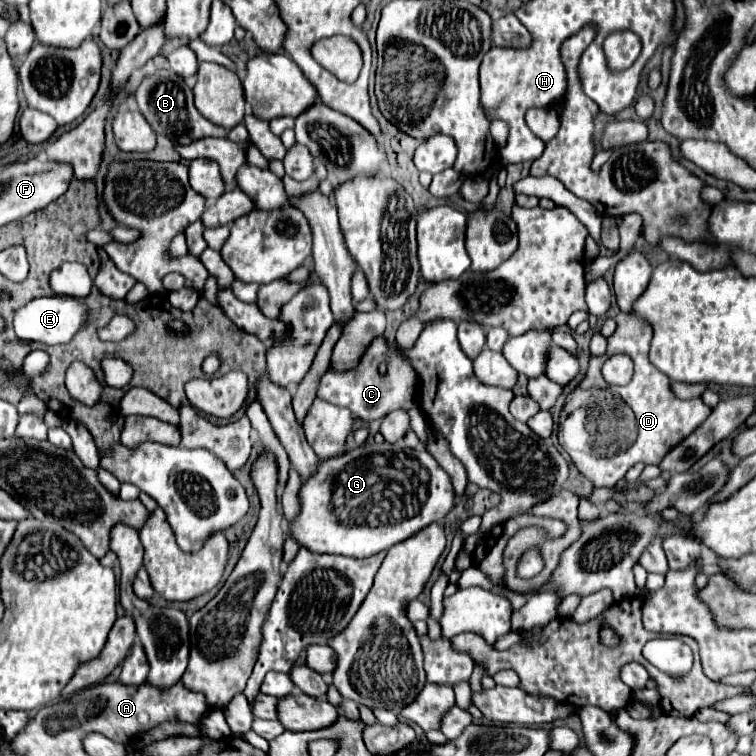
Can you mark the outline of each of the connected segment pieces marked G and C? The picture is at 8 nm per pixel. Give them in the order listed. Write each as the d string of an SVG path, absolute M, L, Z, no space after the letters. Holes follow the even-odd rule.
M365 443L339 457L323 461L309 479L303 479L299 505L297 517L289 521L289 533L295 537L299 547L311 549L311 553L361 559L387 551L391 545L405 541L429 523L443 521L455 505L455 493L451 489L449 475L425 449L409 449L399 443Z
M377 337L369 349L365 351L363 359L359 361L359 365L347 373L333 373L331 369L321 377L319 383L319 391L317 397L325 399L333 405L339 407L347 407L355 417L363 419L363 421L375 421L375 419L383 419L387 413L395 411L395 409L413 409L415 403L415 389L417 381L415 381L415 373L409 367L407 361L403 361L397 353L395 347L387 345L383 341L383 337ZM387 361L387 373L379 373L379 363Z

